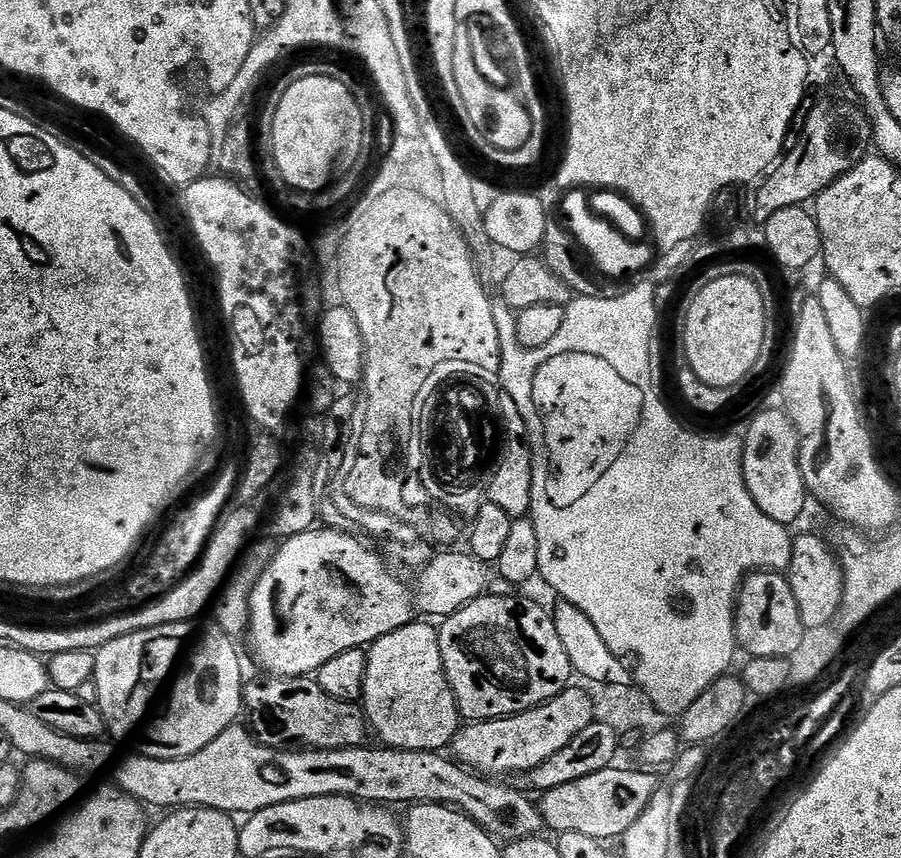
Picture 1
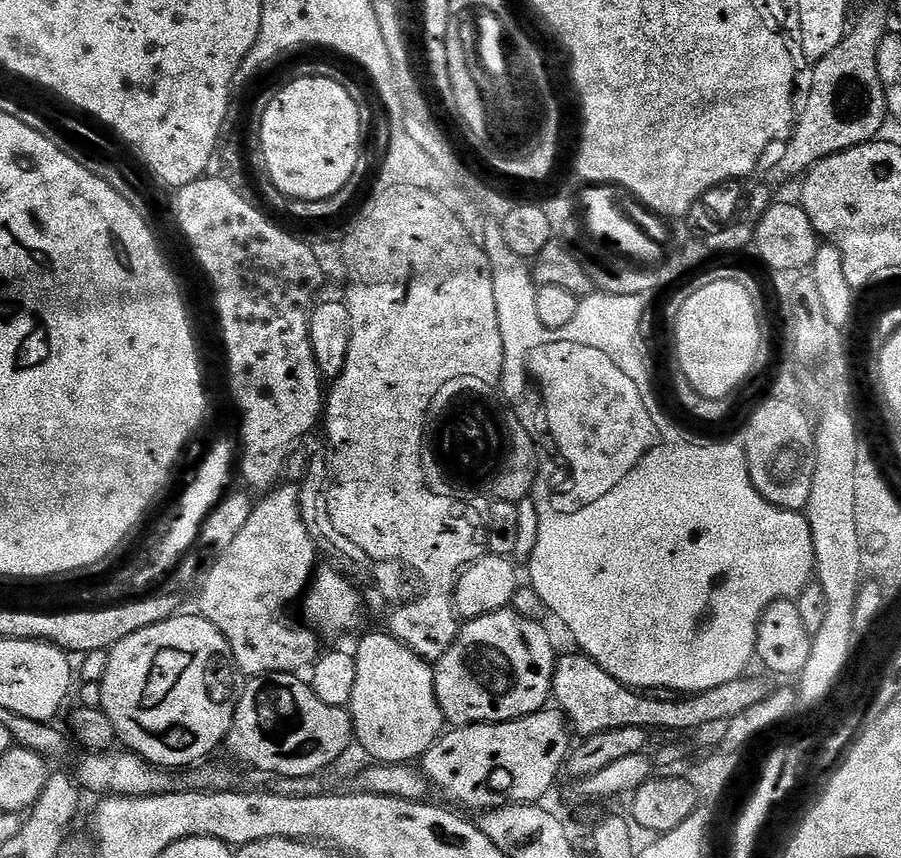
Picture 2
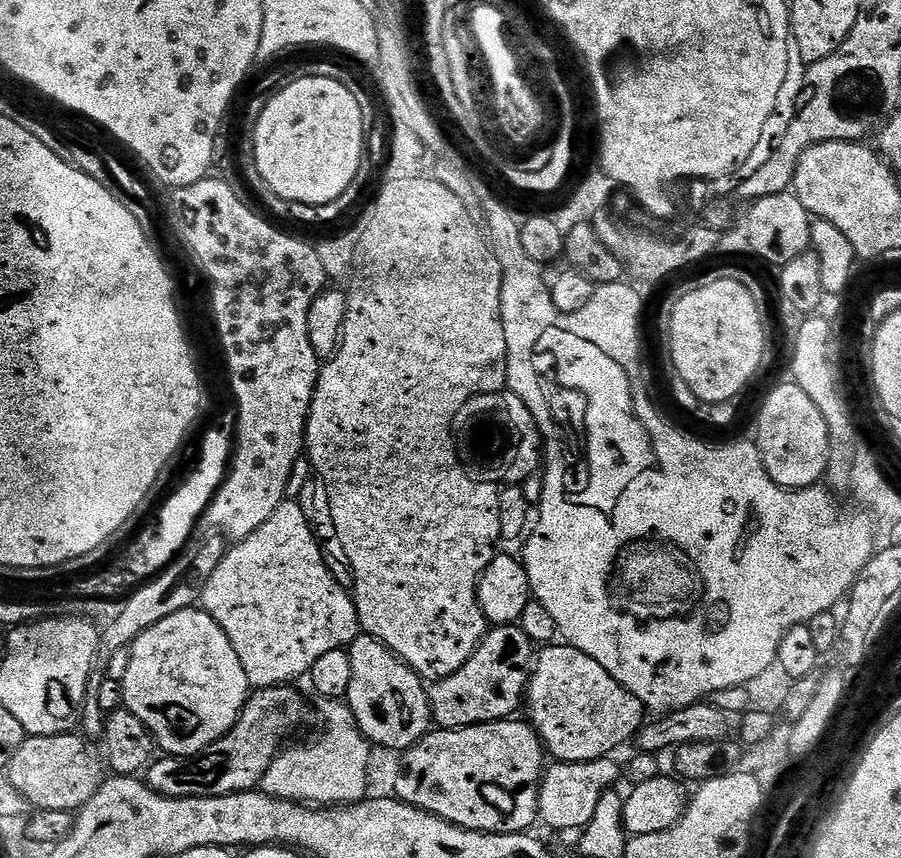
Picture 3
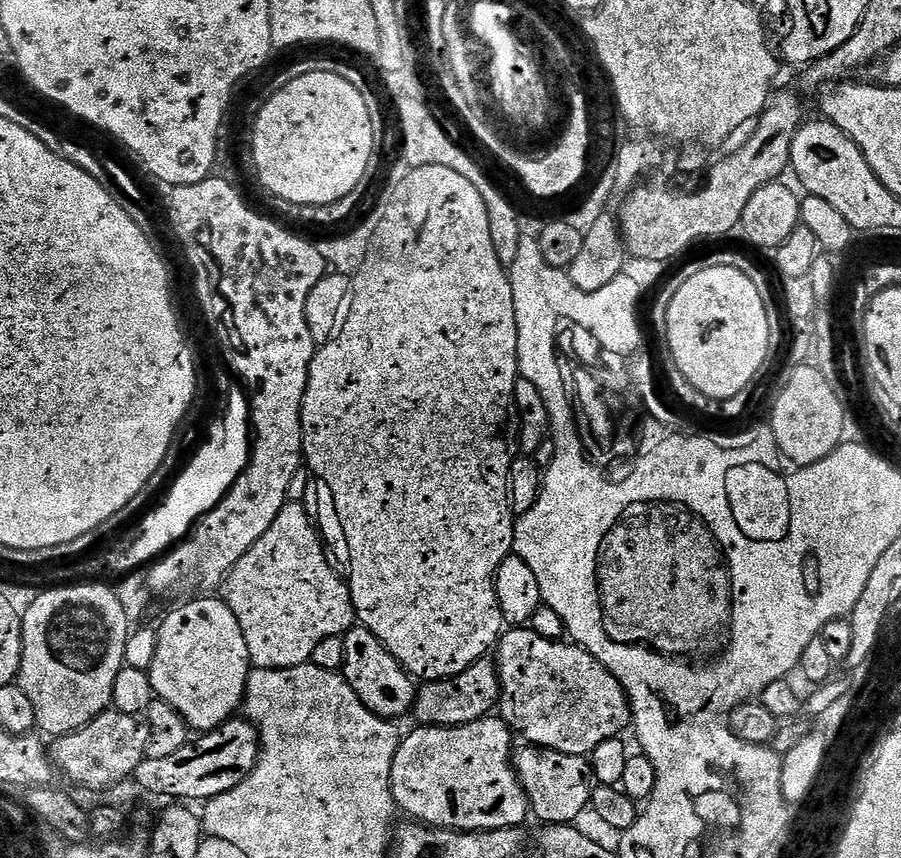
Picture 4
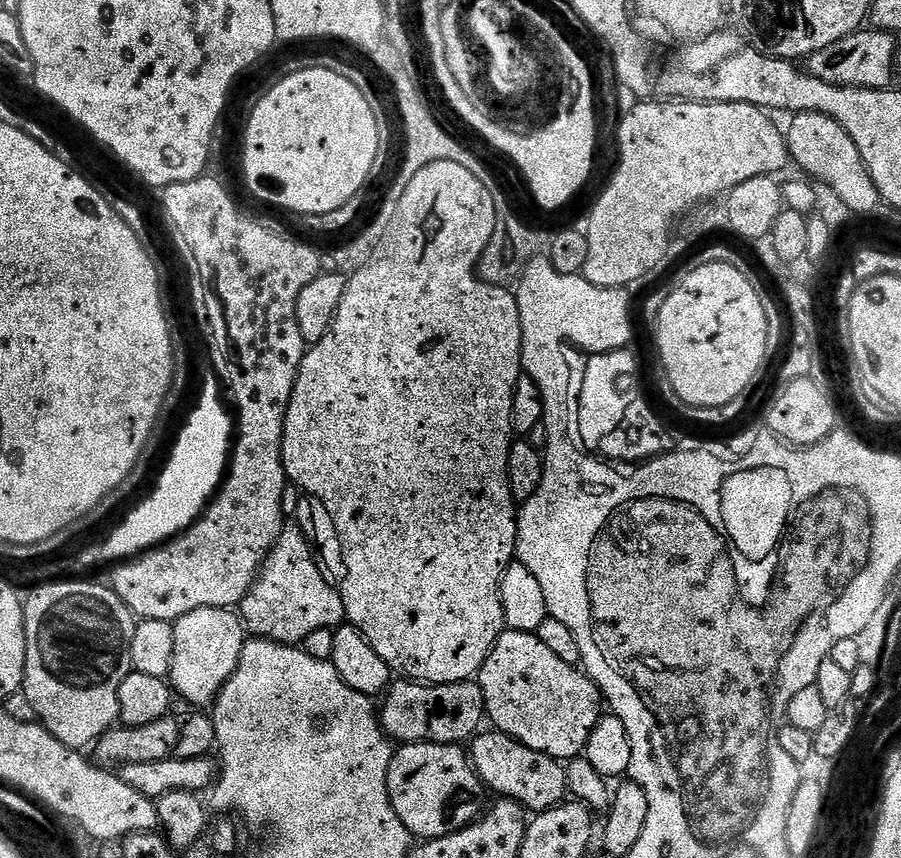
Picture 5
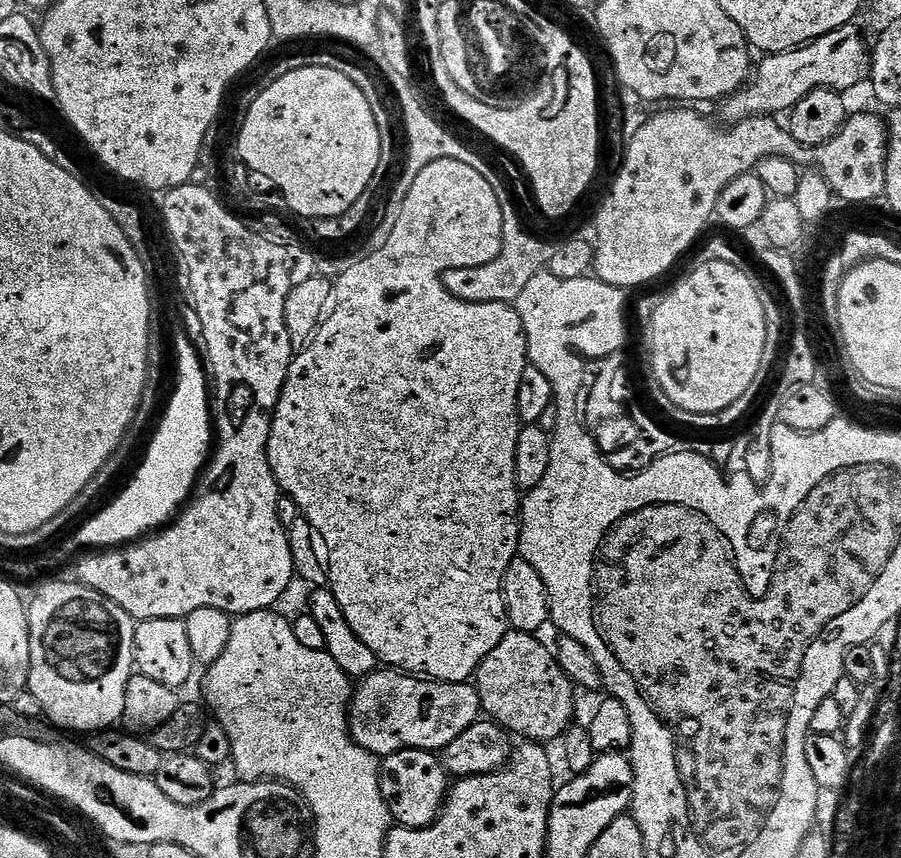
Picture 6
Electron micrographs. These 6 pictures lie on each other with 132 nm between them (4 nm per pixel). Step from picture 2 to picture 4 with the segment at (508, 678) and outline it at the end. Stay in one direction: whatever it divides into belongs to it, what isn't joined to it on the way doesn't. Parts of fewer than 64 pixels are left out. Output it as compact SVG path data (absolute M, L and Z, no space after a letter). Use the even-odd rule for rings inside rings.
M491 659L474 661L462 674L458 674L451 682L428 682L419 689L414 705L414 716L420 719L424 726L438 728L457 728L460 724L469 724L489 715L497 707L500 698L500 678L498 669Z

